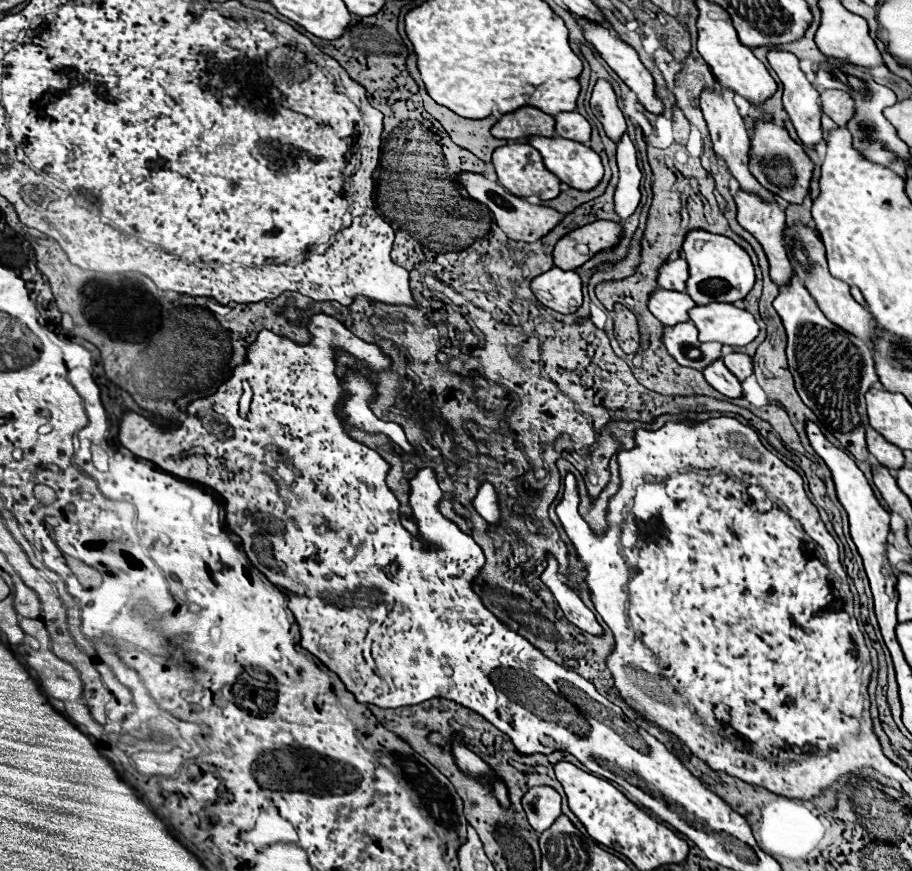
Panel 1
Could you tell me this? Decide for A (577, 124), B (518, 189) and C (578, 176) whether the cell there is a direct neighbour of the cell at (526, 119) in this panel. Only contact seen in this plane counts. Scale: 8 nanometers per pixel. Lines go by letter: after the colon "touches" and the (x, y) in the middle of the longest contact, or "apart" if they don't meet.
A: touches (554, 126)
B: touches (518, 141)
C: touches (541, 136)

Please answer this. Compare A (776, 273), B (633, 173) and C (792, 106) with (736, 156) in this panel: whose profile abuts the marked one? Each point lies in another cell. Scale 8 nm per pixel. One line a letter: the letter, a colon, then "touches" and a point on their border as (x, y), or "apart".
A: touches (756, 194)
B: apart
C: apart

